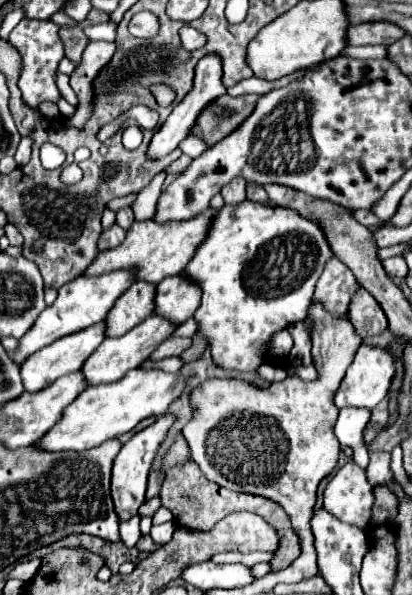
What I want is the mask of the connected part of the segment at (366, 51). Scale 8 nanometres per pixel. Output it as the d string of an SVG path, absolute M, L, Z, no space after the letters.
M348 46L344 50L344 56L352 56L352 58L386 58L388 54L388 46L360 46L360 48L354 48L354 46Z

